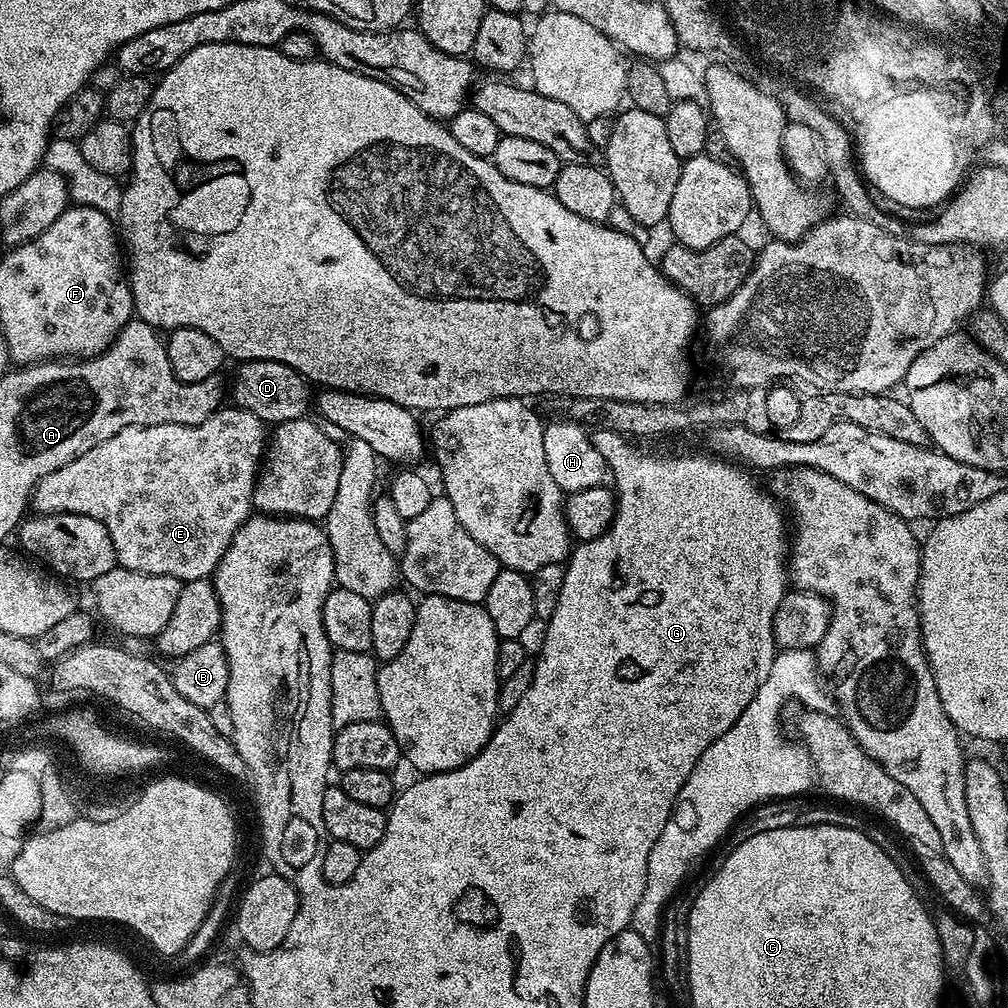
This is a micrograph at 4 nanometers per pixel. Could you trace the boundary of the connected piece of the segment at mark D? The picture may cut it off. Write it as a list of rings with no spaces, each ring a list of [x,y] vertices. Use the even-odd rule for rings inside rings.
[[[245,360],[237,368],[240,369],[232,384],[230,380],[230,400],[235,407],[254,414],[268,426],[303,420],[309,415],[314,404],[314,392],[311,392],[309,380],[298,370],[273,360]]]

